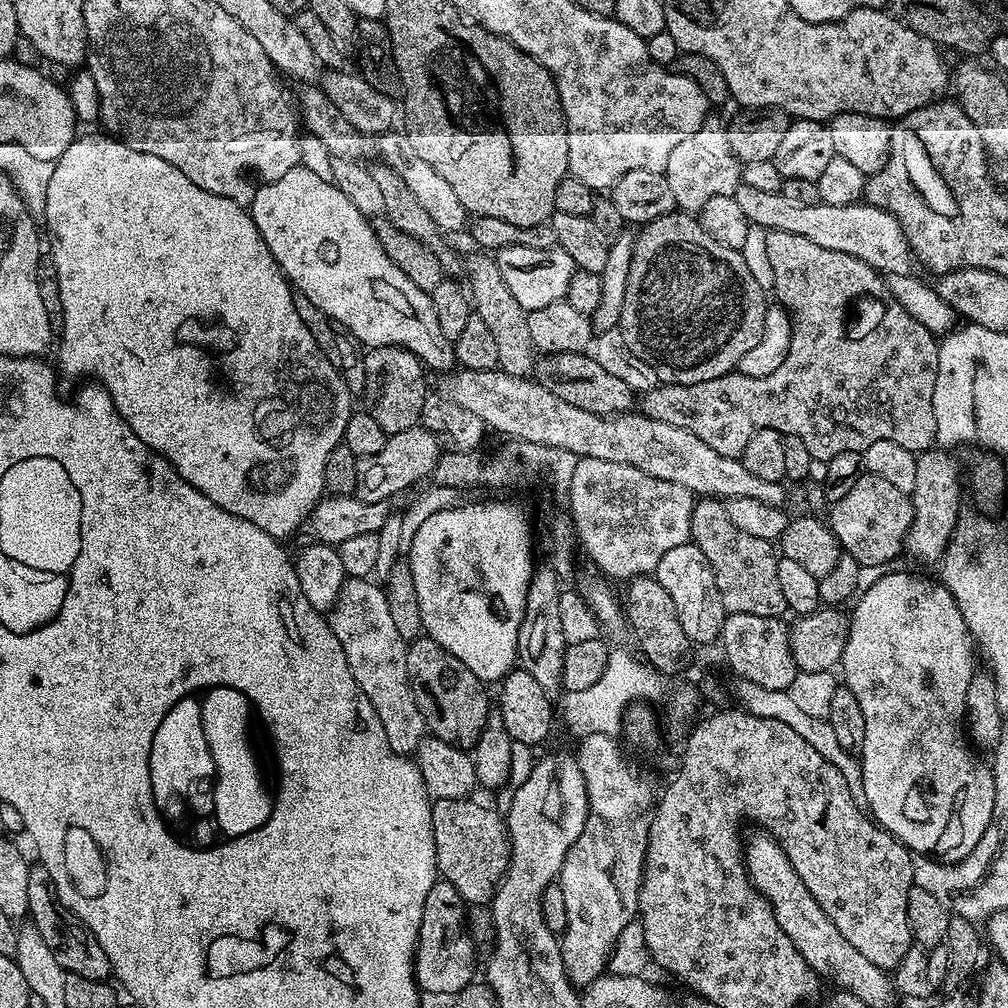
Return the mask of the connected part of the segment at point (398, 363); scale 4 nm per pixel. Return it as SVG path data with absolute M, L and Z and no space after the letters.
M398 346L368 348L364 352L366 386L362 393L368 399L366 410L389 436L410 430L421 423L420 415L426 398L430 395L424 361L410 350Z

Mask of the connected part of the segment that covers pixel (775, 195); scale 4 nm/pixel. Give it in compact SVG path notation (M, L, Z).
M741 183L734 194L735 201L746 215L749 225L767 228L769 232L802 234L826 250L838 250L866 262L881 274L888 276L913 275L914 257L912 247L906 242L906 234L898 222L884 208L875 208L872 204L861 202L850 206L826 206L819 203L814 206L794 206L786 202L779 192L754 190L752 186Z

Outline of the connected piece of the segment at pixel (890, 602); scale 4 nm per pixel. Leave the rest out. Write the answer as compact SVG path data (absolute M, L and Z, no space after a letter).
M888 572L885 576L880 576L868 589L859 593L858 599L855 601L856 609L850 612L850 619L848 621L848 641L844 647L844 653L839 662L839 667L844 668L844 680L842 676L843 687L848 688L854 694L854 698L858 698L858 706L862 706L862 718L866 718L866 738L864 739L864 749L858 753L859 764L861 768L862 786L865 787L865 800L868 803L867 811L870 813L873 820L876 821L880 827L884 828L891 836L895 836L905 848L911 850L916 854L931 854L935 859L941 862L959 862L965 860L968 855L974 850L974 846L982 844L985 837L988 836L988 827L992 821L992 811L994 810L994 778L992 777L991 767L987 763L984 764L975 756L977 753L970 747L969 737L966 735L966 713L968 707L966 706L966 690L970 690L970 682L974 675L972 669L972 648L974 652L974 641L972 639L972 632L966 626L966 618L962 618L962 610L958 610L958 602L950 594L950 590L939 579L927 580L924 576L915 576L912 572Z

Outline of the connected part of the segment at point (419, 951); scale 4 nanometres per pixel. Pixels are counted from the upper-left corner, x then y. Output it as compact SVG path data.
M443 878L437 879L426 894L426 906L422 910L420 937L416 943L416 986L421 993L452 998L474 980L477 945L468 933L466 901Z

